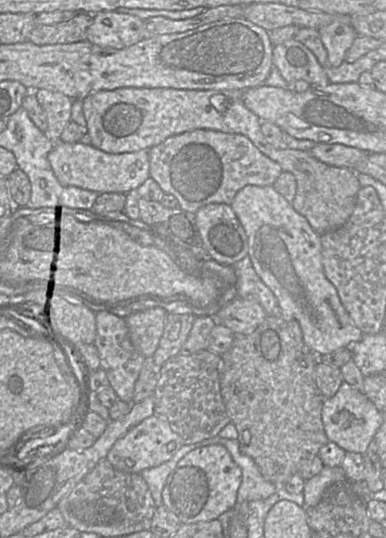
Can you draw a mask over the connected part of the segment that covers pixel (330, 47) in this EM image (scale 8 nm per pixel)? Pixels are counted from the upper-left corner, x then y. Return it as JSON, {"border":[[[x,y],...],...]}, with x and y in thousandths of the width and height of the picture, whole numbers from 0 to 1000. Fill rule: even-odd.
{"border":[[[876,30],[876,35],[824,54],[832,76],[850,99],[850,123],[881,123],[894,113],[902,91],[927,67],[907,45],[907,32]]]}

